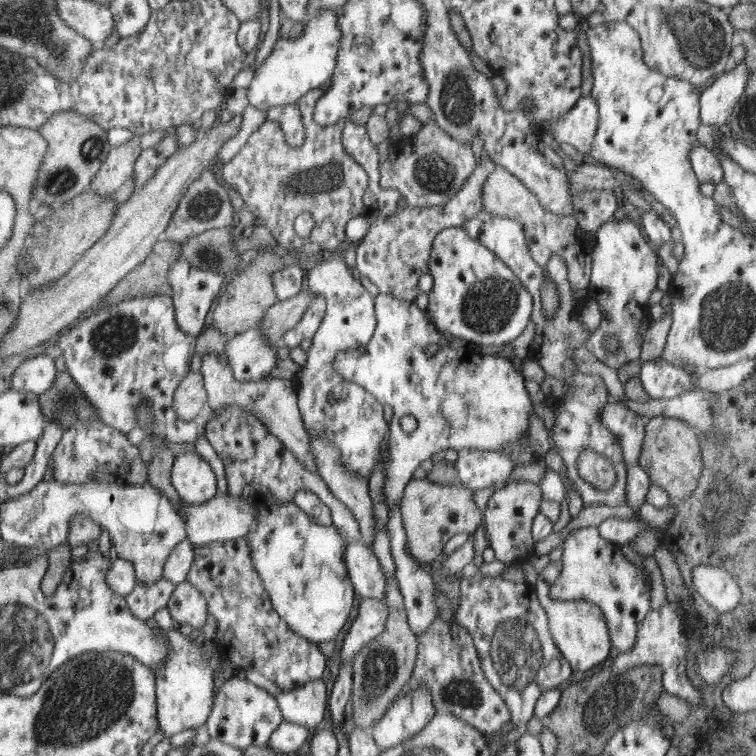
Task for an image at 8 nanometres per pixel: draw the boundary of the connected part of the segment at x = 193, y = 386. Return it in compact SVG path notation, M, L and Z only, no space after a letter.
M190 370L173 394L173 410L177 412L178 418L190 421L200 414L207 400L204 376Z

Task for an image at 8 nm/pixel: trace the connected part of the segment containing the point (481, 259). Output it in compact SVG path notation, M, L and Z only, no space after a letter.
M461 227L442 230L433 242L430 276L434 286L428 292L428 314L440 331L476 344L506 344L516 340L528 326L533 312L533 296L521 279Z

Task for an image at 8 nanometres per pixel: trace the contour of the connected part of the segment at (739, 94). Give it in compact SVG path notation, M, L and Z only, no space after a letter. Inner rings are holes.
M742 61L712 79L711 85L700 92L701 124L725 131L738 101L746 95L749 77L748 66Z

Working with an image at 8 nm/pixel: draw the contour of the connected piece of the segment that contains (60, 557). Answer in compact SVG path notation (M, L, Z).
M68 540L55 549L49 549L46 552L48 555L48 568L46 574L44 574L44 578L42 578L40 587L42 593L47 598L57 591L57 587L65 575L66 568L70 565L70 562L72 562L71 549L72 546Z

